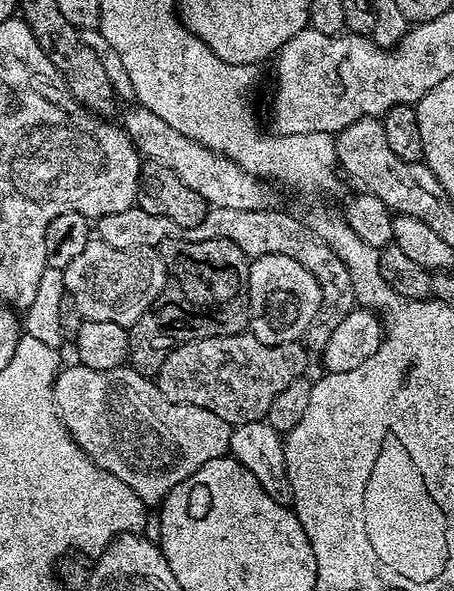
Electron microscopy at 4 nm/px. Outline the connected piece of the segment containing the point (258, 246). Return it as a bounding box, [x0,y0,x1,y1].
[97,207,355,354]

